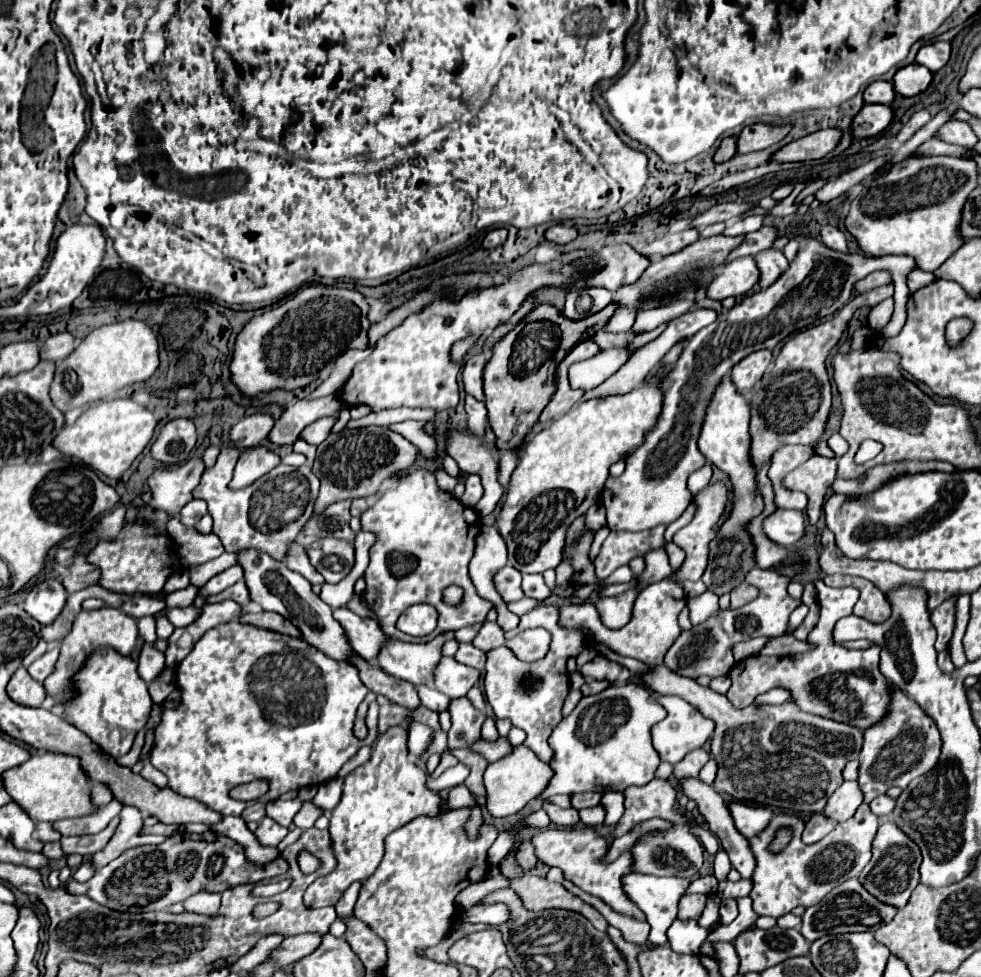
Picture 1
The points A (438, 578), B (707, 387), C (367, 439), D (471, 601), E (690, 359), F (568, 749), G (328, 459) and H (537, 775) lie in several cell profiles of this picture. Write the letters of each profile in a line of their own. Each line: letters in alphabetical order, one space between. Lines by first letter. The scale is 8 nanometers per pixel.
A D
B E
C G
F
H

